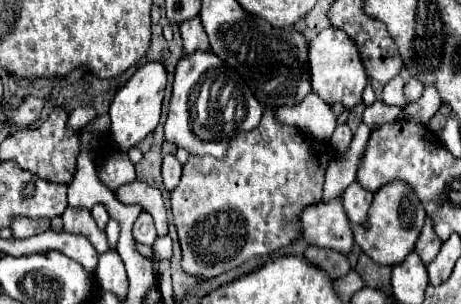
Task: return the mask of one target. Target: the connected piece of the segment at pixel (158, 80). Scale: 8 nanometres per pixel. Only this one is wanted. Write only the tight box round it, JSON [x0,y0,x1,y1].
[109,61,167,151]

